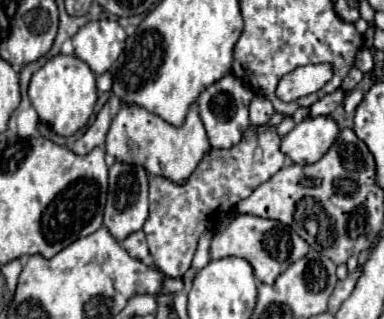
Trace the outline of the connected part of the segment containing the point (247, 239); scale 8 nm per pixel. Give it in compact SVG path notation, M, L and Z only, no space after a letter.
M237 215L229 227L223 231L215 233L211 239L211 259L223 259L223 257L241 257L245 259L251 267L255 277L261 283L273 285L275 279L291 267L297 259L301 259L309 251L309 245L287 225L273 221L273 219L263 219L257 215Z

